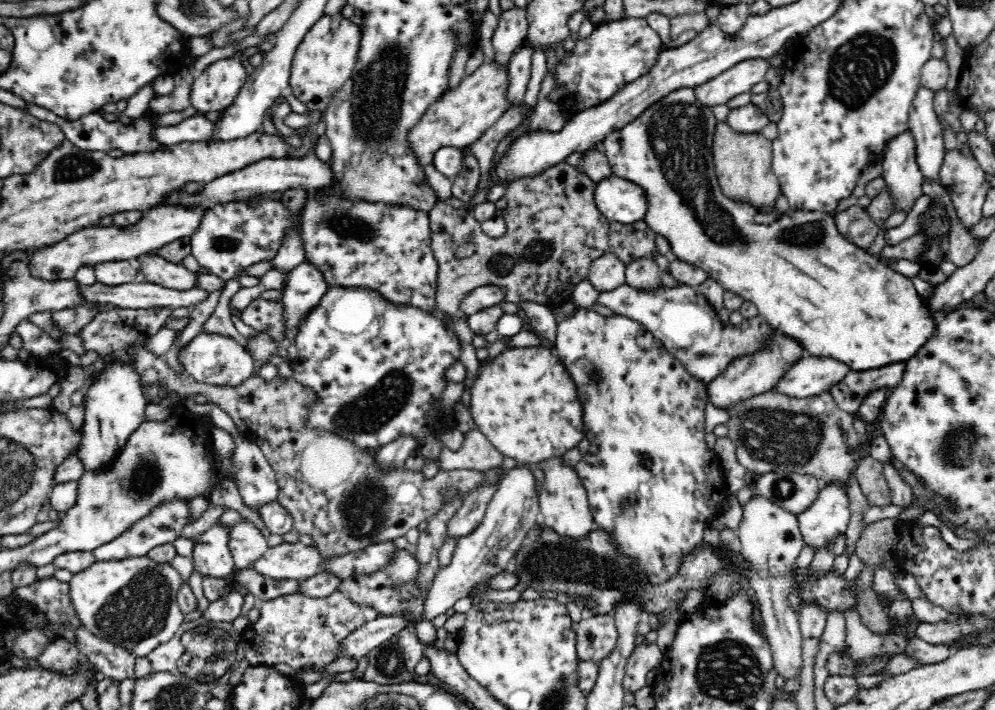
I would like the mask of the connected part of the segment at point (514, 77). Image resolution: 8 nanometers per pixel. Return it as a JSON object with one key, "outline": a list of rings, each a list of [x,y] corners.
{"outline":[[[528,40],[522,41],[521,45],[515,48],[508,64],[508,101],[510,108],[523,103],[526,85],[530,80],[530,69],[532,66],[532,54],[534,50]]]}

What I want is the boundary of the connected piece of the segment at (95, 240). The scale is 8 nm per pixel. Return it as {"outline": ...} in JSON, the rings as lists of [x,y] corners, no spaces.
{"outline":[[[156,205],[150,210],[144,211],[143,218],[134,225],[128,227],[93,225],[84,230],[74,232],[72,236],[66,236],[62,242],[38,247],[38,250],[28,255],[29,270],[34,278],[57,281],[66,280],[75,276],[78,269],[94,267],[96,264],[109,261],[138,260],[140,256],[156,252],[165,244],[174,242],[184,236],[192,236],[206,211],[198,207],[184,207],[184,205]]]}

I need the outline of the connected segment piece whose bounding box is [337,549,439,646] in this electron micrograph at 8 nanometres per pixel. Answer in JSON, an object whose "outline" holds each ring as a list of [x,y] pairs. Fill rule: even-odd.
{"outline":[[[398,549],[380,571],[370,573],[354,573],[349,578],[344,579],[337,590],[345,592],[348,598],[351,598],[356,604],[370,606],[372,610],[381,615],[413,614],[416,617],[415,631],[418,640],[426,645],[439,644],[436,638],[436,627],[432,620],[423,620],[421,618],[424,610],[425,598],[422,597],[422,591],[416,587],[416,576],[420,572],[420,561],[414,557],[407,549]]]}

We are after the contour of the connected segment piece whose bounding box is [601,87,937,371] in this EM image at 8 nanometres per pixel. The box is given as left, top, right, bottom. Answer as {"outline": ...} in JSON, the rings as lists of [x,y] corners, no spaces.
{"outline":[[[682,87],[678,88],[678,90],[670,91],[670,94],[667,94],[664,98],[662,98],[662,100],[656,102],[656,104],[652,104],[652,106],[650,106],[648,110],[642,112],[642,114],[638,116],[638,118],[635,118],[629,125],[624,125],[624,128],[615,130],[614,132],[610,132],[610,134],[607,134],[601,142],[602,149],[605,151],[605,155],[608,159],[608,162],[610,163],[613,175],[637,184],[638,187],[641,187],[643,189],[646,197],[648,197],[648,205],[650,206],[648,206],[648,212],[646,212],[646,218],[644,218],[644,222],[646,222],[646,225],[648,225],[649,228],[652,228],[652,230],[656,232],[656,235],[658,235],[659,237],[663,237],[669,243],[669,246],[671,247],[671,257],[675,257],[690,265],[693,265],[694,267],[704,270],[706,273],[708,273],[710,278],[712,278],[714,281],[718,281],[718,284],[721,284],[725,290],[731,290],[736,295],[741,296],[744,301],[754,303],[757,306],[759,315],[763,316],[763,318],[766,319],[766,323],[769,323],[770,327],[778,330],[778,332],[782,332],[782,334],[790,337],[790,339],[798,341],[803,346],[806,353],[811,356],[826,357],[839,360],[840,362],[843,362],[846,366],[848,366],[848,368],[850,368],[852,371],[867,371],[870,369],[877,369],[889,364],[894,364],[894,362],[906,362],[908,359],[911,359],[919,351],[919,348],[924,343],[927,343],[928,340],[930,340],[930,336],[934,336],[934,330],[936,330],[937,323],[935,322],[932,314],[930,314],[929,310],[925,307],[925,304],[923,304],[923,300],[914,288],[914,284],[912,283],[910,278],[902,274],[898,274],[898,272],[892,270],[892,268],[883,263],[878,257],[870,255],[863,248],[860,248],[853,242],[848,241],[838,231],[833,215],[825,214],[825,212],[822,211],[800,211],[792,209],[790,209],[786,214],[779,214],[779,212],[775,208],[771,210],[769,208],[755,208],[748,202],[734,202],[730,198],[727,198],[721,190],[717,174],[716,172],[714,172],[715,163],[713,162],[713,136],[716,126],[717,120],[714,117],[714,113],[712,113],[711,107],[702,104],[702,102],[698,100],[698,97],[695,95],[693,88]]]}

